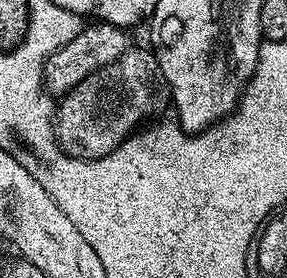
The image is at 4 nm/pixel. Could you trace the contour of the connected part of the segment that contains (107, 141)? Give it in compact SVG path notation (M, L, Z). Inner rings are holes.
M131 47L120 59L97 69L57 102L54 138L69 157L100 159L121 147L134 129L154 109L154 76L159 76L158 60L149 48Z

